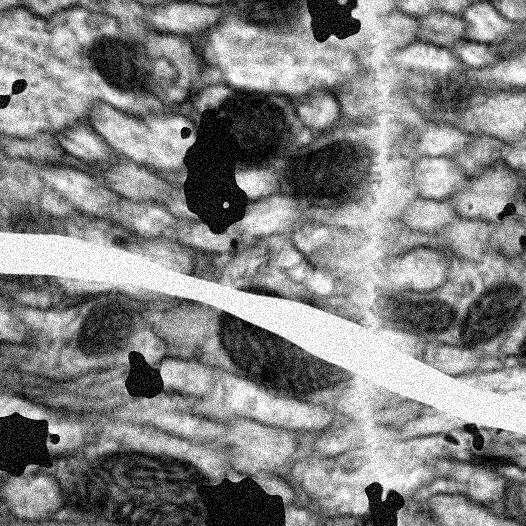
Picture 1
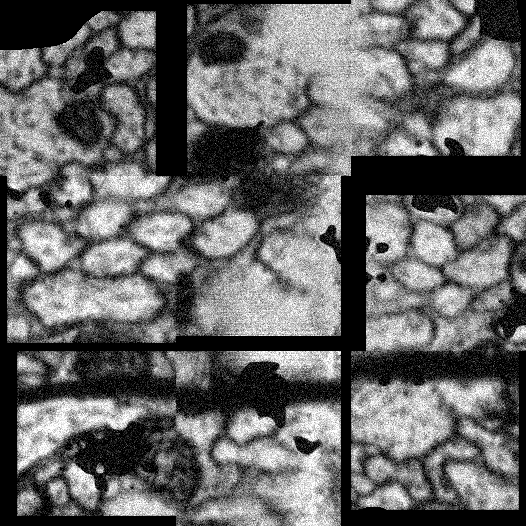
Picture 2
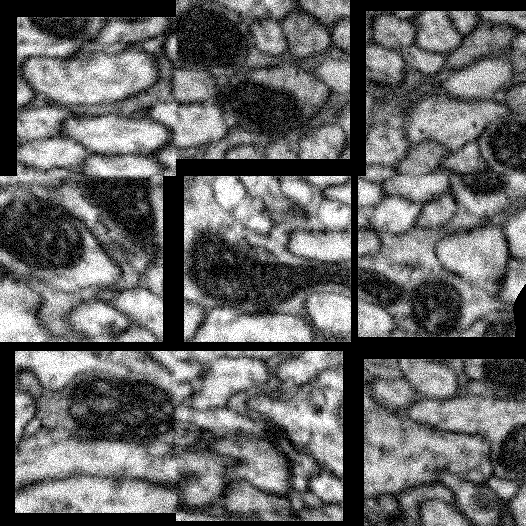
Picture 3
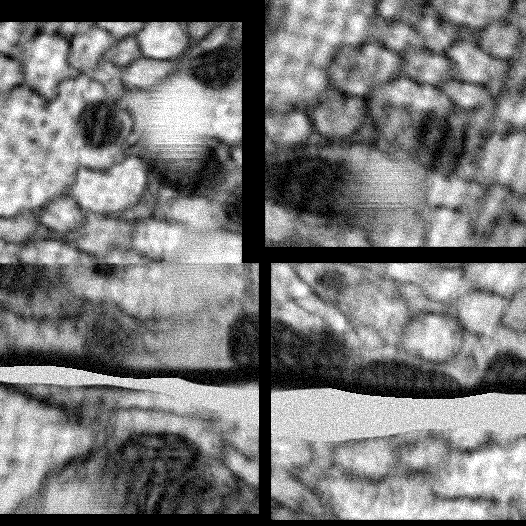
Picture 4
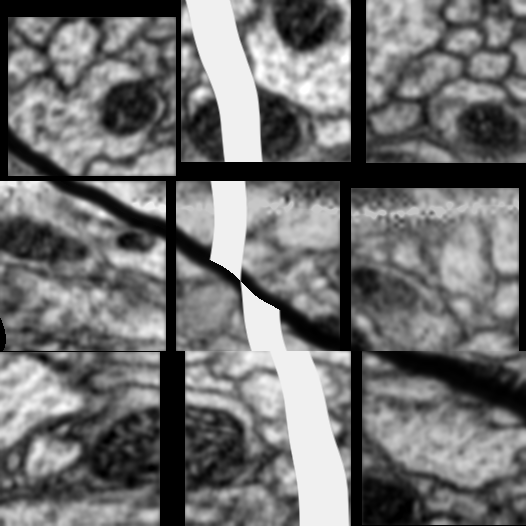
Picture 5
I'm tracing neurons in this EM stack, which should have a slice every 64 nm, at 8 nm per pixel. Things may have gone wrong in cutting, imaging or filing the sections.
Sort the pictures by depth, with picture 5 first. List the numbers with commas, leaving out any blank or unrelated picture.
5, 4, 1, 2, 3

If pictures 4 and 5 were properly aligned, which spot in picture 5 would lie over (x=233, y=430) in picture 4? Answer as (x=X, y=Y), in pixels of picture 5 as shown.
(x=267, y=406)

